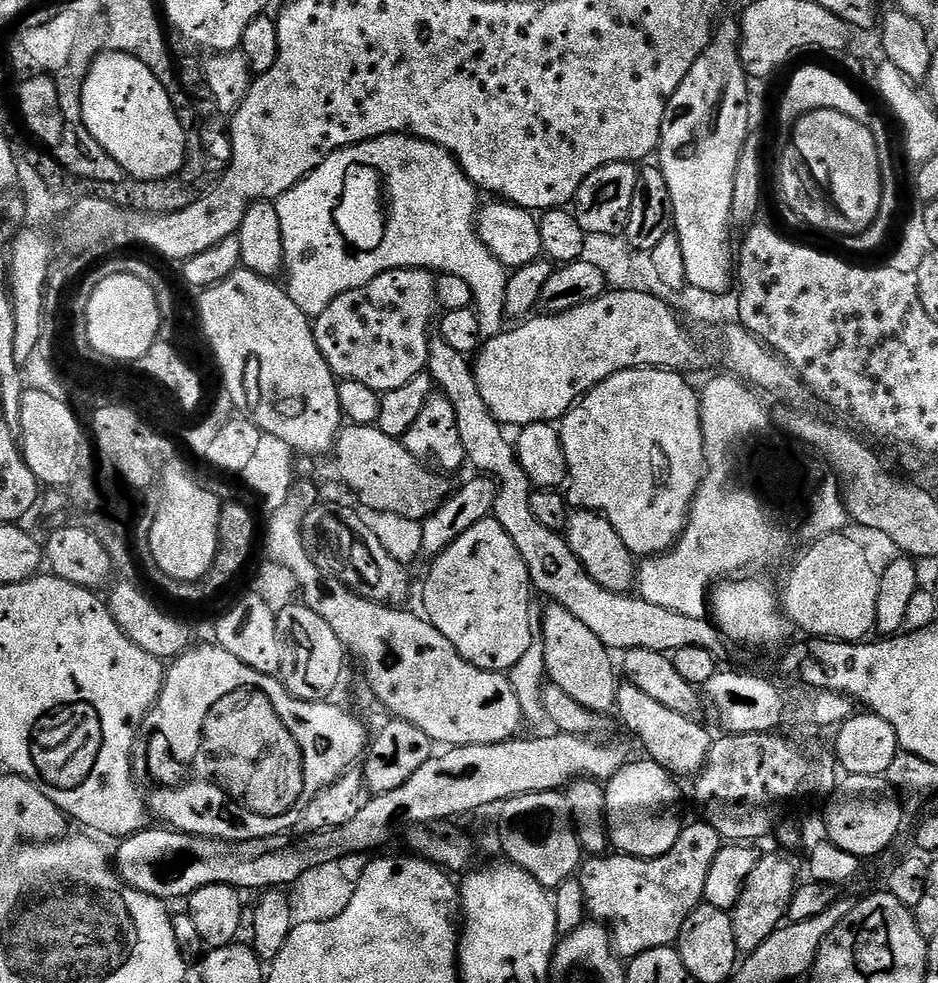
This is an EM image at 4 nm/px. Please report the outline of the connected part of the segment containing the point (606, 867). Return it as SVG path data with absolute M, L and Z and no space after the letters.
M703 822L690 823L680 831L673 848L660 857L636 857L623 854L605 854L585 859L578 869L578 879L585 892L587 915L593 921L605 925L612 937L612 947L617 956L631 958L646 950L667 948L675 945L680 938L680 931L690 918L695 908L704 903L706 877L710 874L710 866L714 866L714 858L718 858L722 841L714 826Z

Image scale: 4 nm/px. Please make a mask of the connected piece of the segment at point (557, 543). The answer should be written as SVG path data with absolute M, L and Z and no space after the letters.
M438 334L433 335L429 342L426 372L432 377L432 383L438 389L439 395L447 398L450 406L454 406L454 418L458 418L458 434L462 438L467 463L473 464L480 471L477 473L496 481L496 501L492 507L494 518L502 526L502 530L506 530L506 534L510 534L514 546L518 546L518 554L522 554L522 562L526 562L526 570L532 579L533 589L539 595L541 592L542 595L549 596L547 599L551 603L566 606L566 610L570 610L570 614L574 614L574 618L579 618L613 653L654 650L670 654L674 650L682 650L682 646L698 646L701 650L710 650L717 658L723 657L726 641L721 635L720 629L711 619L686 618L686 614L674 614L674 610L654 606L650 602L640 599L639 595L611 592L598 586L598 582L594 582L594 578L590 578L590 574L586 574L586 570L582 566L582 562L578 562L574 550L570 550L567 539L561 533L542 526L542 522L538 522L538 518L534 518L534 510L530 510L530 498L534 491L532 483L528 481L526 470L522 470L522 466L518 462L513 441L504 437L505 429L496 421L494 414L490 414L490 406L486 406L486 402L482 402L482 394L478 390L473 365L465 353L452 349Z

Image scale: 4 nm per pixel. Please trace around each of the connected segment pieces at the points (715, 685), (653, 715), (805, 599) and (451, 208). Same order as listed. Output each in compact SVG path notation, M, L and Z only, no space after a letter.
M717 670L714 678L702 686L702 695L720 719L723 731L728 734L772 734L784 720L788 712L788 700L780 688L775 688L762 676L754 676L750 672L724 672Z
M627 682L617 687L614 712L615 715L620 715L620 720L628 727L629 734L636 736L637 742L648 751L645 752L647 759L660 764L672 776L692 778L703 770L714 736L703 728L705 725L701 721L674 714L674 710L662 706L662 702L649 698L644 691L638 690L638 686Z
M848 534L823 536L821 540L809 543L804 557L792 568L788 581L782 592L782 611L793 625L796 624L807 635L822 640L850 640L863 641L873 635L876 627L876 611L878 610L878 582L877 569L872 569L864 548L856 540L851 540Z
M379 136L356 144L353 148L344 148L341 152L330 154L330 158L322 162L322 166L318 166L305 180L295 184L289 192L282 194L280 199L275 201L278 221L281 222L282 250L284 251L282 272L284 276L288 275L288 284L286 283L288 297L294 302L294 306L298 306L298 310L305 312L309 318L317 318L340 295L366 286L386 271L394 271L398 268L428 269L433 274L447 274L462 278L462 282L466 282L466 286L470 286L472 291L472 302L478 314L478 322L482 326L482 334L485 338L497 336L505 327L504 307L510 272L502 262L498 262L498 258L494 258L494 254L490 254L490 250L480 241L480 236L476 232L476 218L482 204L482 200L479 200L476 195L478 195L478 189L472 179L460 169L460 163L442 146L420 140L417 136Z

